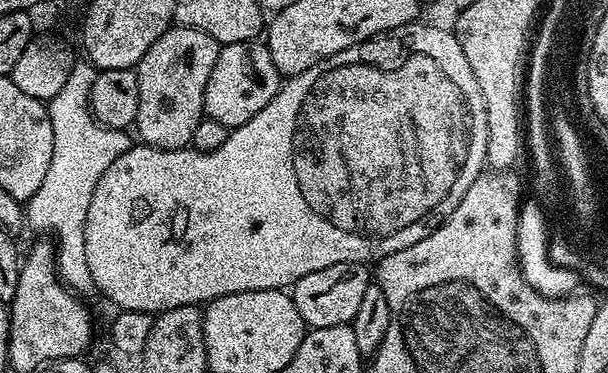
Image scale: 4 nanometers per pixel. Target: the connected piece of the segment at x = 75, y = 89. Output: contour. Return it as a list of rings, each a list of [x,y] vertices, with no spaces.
[[[78,61],[60,93],[48,102],[52,121],[52,165],[48,165],[44,185],[24,203],[25,222],[52,240],[58,273],[63,283],[78,295],[91,294],[94,288],[88,261],[84,261],[84,221],[88,221],[92,193],[96,193],[96,185],[100,177],[104,177],[108,165],[132,145],[125,130],[106,127],[94,120],[90,112],[90,94],[95,74],[89,62]]]

